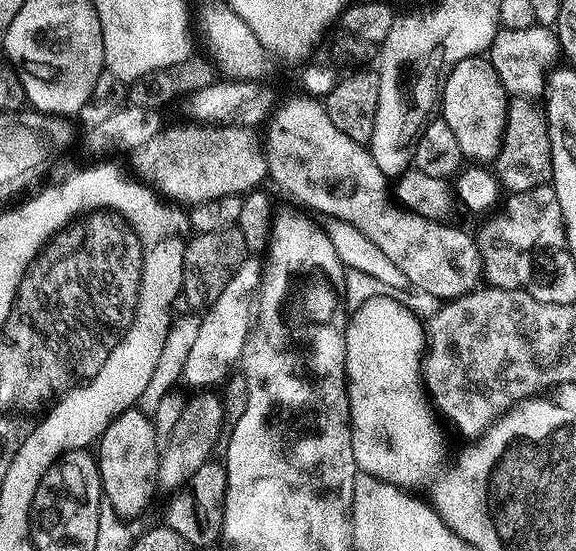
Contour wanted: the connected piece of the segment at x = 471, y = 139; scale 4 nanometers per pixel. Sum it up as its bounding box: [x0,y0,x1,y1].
[442,56,509,164]

